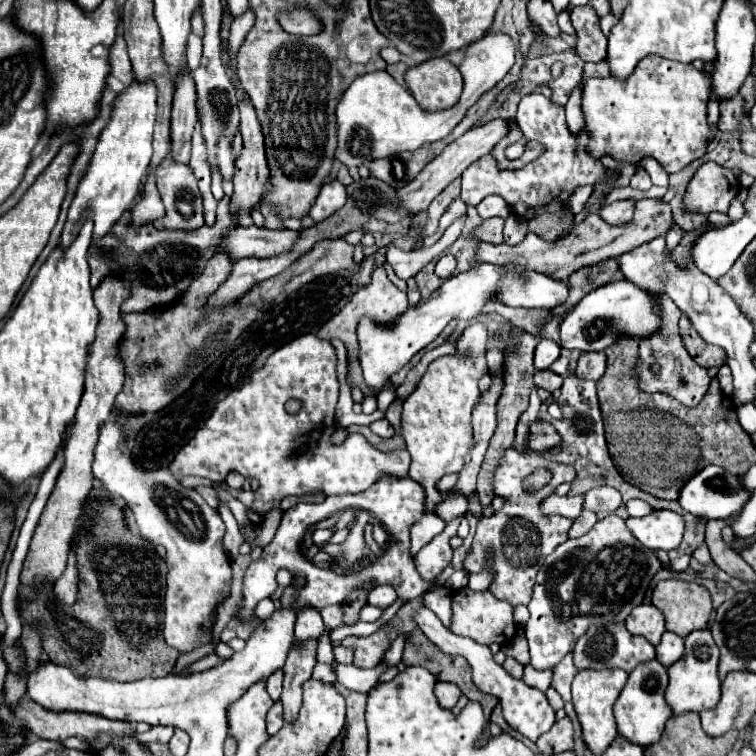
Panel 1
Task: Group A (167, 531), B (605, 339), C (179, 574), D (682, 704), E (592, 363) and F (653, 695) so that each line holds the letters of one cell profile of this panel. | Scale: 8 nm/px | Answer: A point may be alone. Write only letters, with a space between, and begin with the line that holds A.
A C
B
D
E
F

